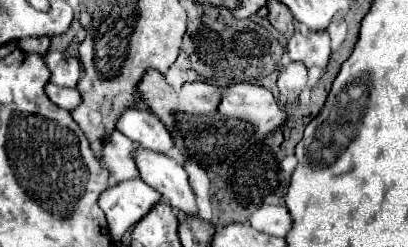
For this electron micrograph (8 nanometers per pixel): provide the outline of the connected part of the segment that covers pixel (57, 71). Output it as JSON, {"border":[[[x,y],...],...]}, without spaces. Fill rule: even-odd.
{"border":[[[47,52],[45,54],[45,64],[51,72],[49,82],[57,86],[75,86],[81,74],[81,64],[77,58],[65,56],[63,52]]]}

